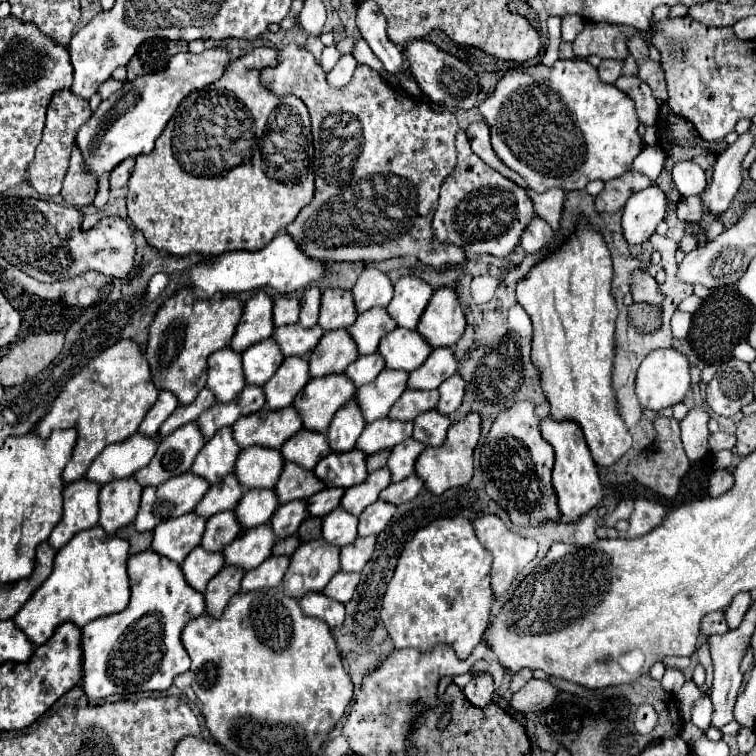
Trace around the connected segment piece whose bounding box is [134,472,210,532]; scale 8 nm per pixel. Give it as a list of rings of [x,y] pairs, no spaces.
[[[180,474],[178,478],[170,478],[170,482],[162,482],[162,486],[150,486],[142,492],[142,504],[138,516],[134,520],[138,532],[154,530],[158,522],[188,514],[196,508],[196,504],[208,492],[210,482],[206,478],[198,478],[196,474]]]

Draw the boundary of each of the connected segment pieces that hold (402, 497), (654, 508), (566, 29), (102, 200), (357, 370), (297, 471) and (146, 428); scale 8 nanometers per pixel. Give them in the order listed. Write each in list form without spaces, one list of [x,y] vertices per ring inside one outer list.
[[[412,474],[412,476],[408,476],[408,478],[404,478],[402,482],[390,484],[390,486],[380,494],[380,498],[386,500],[386,502],[392,502],[392,504],[396,504],[396,506],[400,506],[400,504],[404,504],[404,502],[410,502],[410,500],[422,490],[422,486],[424,486],[424,482],[422,482],[416,474]]]
[[[636,500],[636,508],[630,516],[630,528],[626,532],[626,538],[638,538],[654,530],[666,516],[666,508],[656,500]]]
[[[564,16],[562,18],[562,40],[566,42],[574,42],[574,38],[580,34],[580,30],[586,26],[584,18],[574,16]]]
[[[104,176],[100,182],[98,182],[98,192],[96,192],[96,198],[94,198],[94,206],[98,208],[98,210],[102,210],[102,208],[106,208],[106,204],[108,204],[108,198],[110,198],[110,188],[108,188],[108,176]]]
[[[378,352],[370,354],[366,358],[360,356],[356,362],[352,362],[346,368],[346,376],[356,384],[356,388],[360,388],[362,384],[372,382],[384,370],[384,366],[386,366],[386,362],[382,362],[382,356]]]
[[[286,462],[286,464],[284,464],[284,470],[282,470],[282,474],[280,474],[280,480],[278,480],[278,484],[276,484],[276,494],[278,494],[278,498],[280,498],[280,504],[286,504],[286,502],[290,502],[290,500],[310,498],[312,494],[320,492],[322,488],[326,488],[326,486],[322,486],[322,480],[320,480],[320,478],[314,478],[314,472],[312,472],[312,470],[302,470],[300,466],[290,466],[290,464]]]
[[[162,390],[160,396],[158,396],[158,400],[156,400],[156,404],[148,410],[148,414],[146,414],[146,418],[144,418],[144,422],[140,424],[138,430],[140,430],[142,434],[154,436],[154,434],[160,430],[162,422],[164,422],[178,406],[180,406],[178,398],[176,398],[172,392]]]

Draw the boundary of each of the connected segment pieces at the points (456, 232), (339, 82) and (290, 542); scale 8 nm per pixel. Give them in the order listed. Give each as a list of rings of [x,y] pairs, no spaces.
[[[464,130],[456,136],[458,164],[452,174],[444,180],[440,190],[440,204],[434,214],[434,236],[440,242],[452,242],[468,254],[492,254],[508,256],[518,246],[520,236],[534,216],[532,200],[512,180],[490,168],[478,158],[466,138]]]
[[[342,56],[340,62],[328,72],[328,84],[334,86],[334,88],[342,88],[350,82],[352,74],[354,74],[354,68],[356,68],[356,58],[354,56]]]
[[[292,534],[292,536],[288,536],[288,538],[282,538],[282,540],[278,540],[278,542],[276,542],[276,546],[274,546],[274,554],[292,556],[298,544],[300,544],[300,538],[298,538],[298,534]]]

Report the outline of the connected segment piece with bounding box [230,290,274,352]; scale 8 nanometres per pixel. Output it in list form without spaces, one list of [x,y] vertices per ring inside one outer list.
[[[260,290],[246,302],[242,320],[236,328],[230,348],[236,352],[244,352],[248,346],[252,346],[264,338],[270,338],[272,332],[274,332],[272,298]]]

